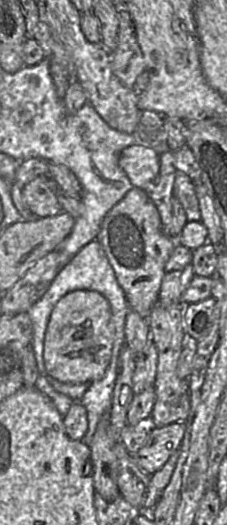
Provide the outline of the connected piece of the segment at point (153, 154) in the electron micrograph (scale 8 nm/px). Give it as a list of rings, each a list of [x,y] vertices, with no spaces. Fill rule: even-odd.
[[[143,143],[122,150],[119,165],[133,187],[140,187],[153,180],[160,170],[160,151]]]

